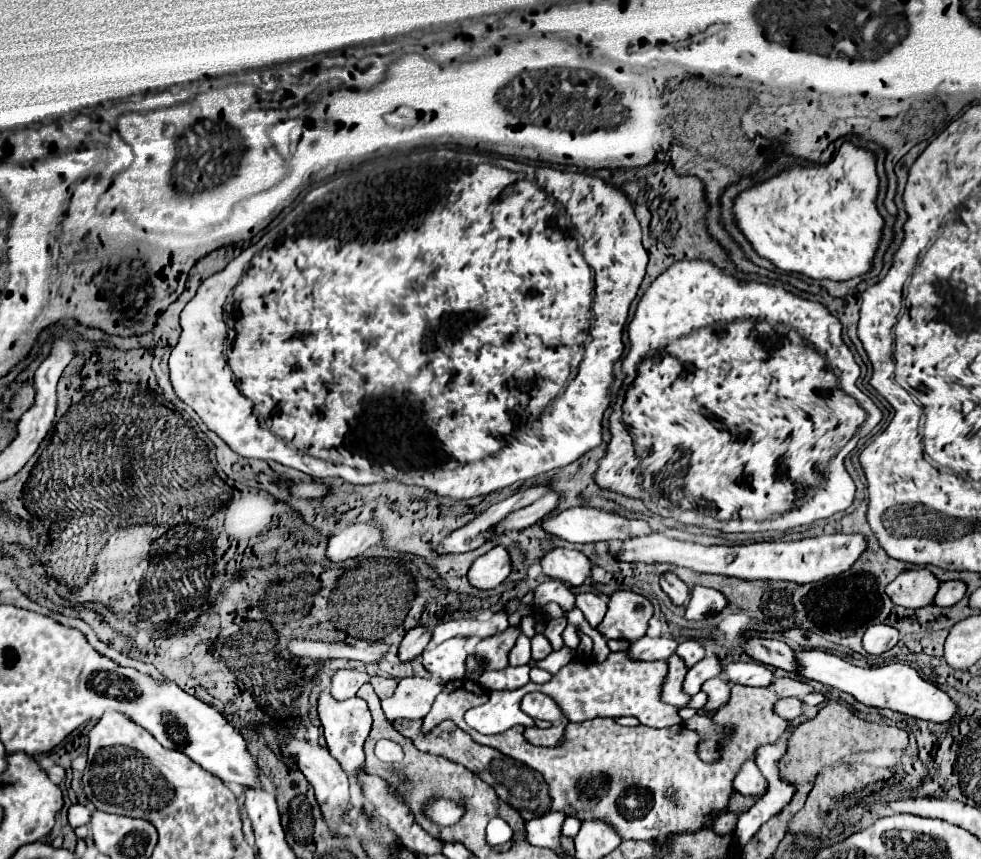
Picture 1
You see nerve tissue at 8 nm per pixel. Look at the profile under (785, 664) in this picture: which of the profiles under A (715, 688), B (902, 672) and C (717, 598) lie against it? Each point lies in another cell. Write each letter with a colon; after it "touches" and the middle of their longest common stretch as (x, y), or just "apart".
A: apart
B: touches (797, 662)
C: apart

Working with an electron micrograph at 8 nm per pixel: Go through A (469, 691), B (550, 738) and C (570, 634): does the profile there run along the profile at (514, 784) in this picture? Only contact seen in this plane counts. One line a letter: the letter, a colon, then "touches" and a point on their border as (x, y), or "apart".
A: touches (437, 725)
B: apart
C: apart

